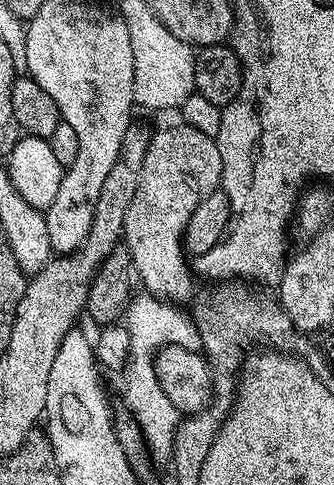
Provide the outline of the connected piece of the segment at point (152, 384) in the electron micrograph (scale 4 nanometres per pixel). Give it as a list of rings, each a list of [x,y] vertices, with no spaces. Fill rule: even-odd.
[[[147,292],[138,294],[126,307],[126,315],[128,314],[129,318],[126,325],[131,331],[131,349],[128,351],[126,365],[122,370],[124,402],[131,417],[139,424],[149,453],[158,460],[167,459],[172,453],[174,432],[182,416],[174,408],[174,404],[170,403],[166,392],[162,392],[162,384],[158,384],[156,353],[162,349],[162,345],[156,342],[156,338],[160,338],[160,334],[156,334],[156,326],[168,326],[168,334],[172,334],[172,326],[180,326],[180,322],[172,322],[172,318],[180,318],[181,307],[171,301],[157,298],[154,294]],[[156,318],[160,318],[160,322],[156,322]],[[148,338],[152,338],[152,342],[148,342]]]

